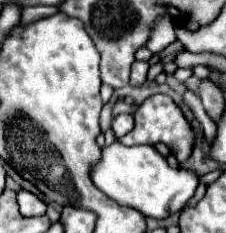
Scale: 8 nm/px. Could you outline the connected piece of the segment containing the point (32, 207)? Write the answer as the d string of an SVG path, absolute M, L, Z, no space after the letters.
M20 190L16 198L18 198L18 206L20 206L22 216L42 216L42 214L46 214L46 204L38 196L34 196L32 192Z

